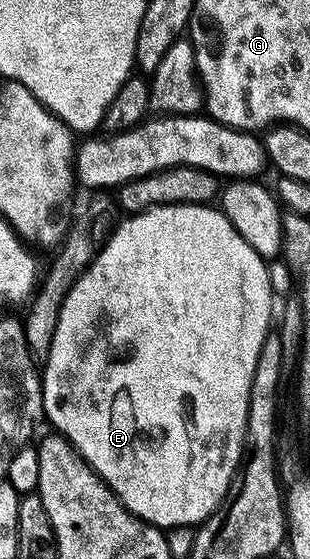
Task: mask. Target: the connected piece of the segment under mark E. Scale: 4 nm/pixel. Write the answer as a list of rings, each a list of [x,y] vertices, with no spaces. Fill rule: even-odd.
[[[166,205],[151,209],[148,213],[136,213],[127,222],[120,224],[103,246],[87,274],[76,283],[65,299],[61,319],[53,339],[51,354],[43,378],[43,411],[46,420],[56,434],[64,437],[75,450],[93,467],[96,475],[111,486],[117,499],[128,511],[142,521],[150,521],[164,531],[198,527],[218,511],[239,464],[247,442],[249,427],[249,403],[253,391],[253,379],[257,371],[257,359],[261,359],[261,347],[265,347],[271,329],[271,308],[275,297],[271,294],[271,273],[264,261],[229,223],[226,215],[215,207],[205,205]]]

